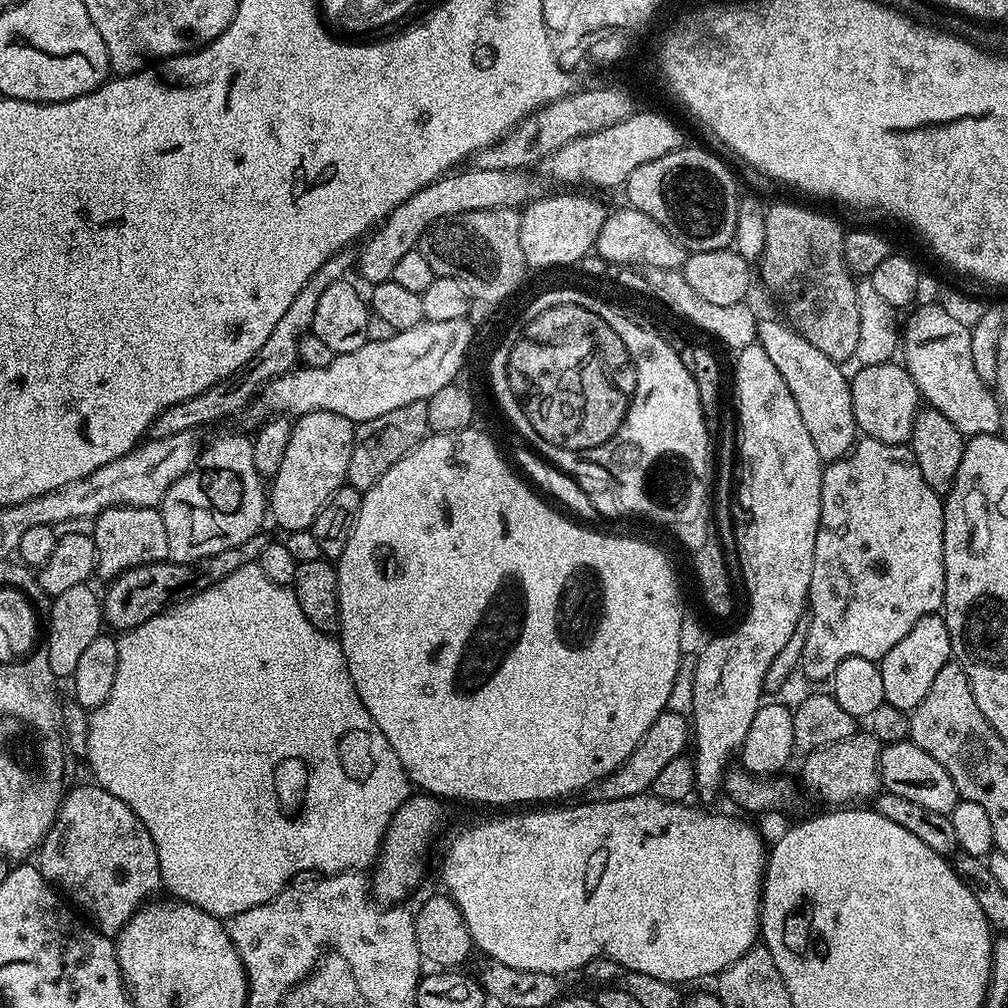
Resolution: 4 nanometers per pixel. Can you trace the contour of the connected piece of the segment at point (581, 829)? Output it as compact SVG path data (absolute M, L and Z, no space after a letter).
M651 794L635 796L634 798L618 798L617 800L592 800L588 804L576 804L573 808L556 808L560 806L552 806L549 812L536 812L540 810L524 810L521 816L496 816L493 820L480 820L477 824L472 824L469 828L464 828L452 841L448 844L448 849L444 852L444 861L440 864L440 880L444 883L443 891L458 906L458 910L462 910L462 918L466 922L466 926L472 935L472 943L477 949L480 948L489 957L489 961L501 964L502 966L510 966L514 970L526 970L534 974L550 974L551 976L563 977L564 972L572 972L582 970L586 966L586 962L590 962L595 956L606 955L612 960L619 962L621 969L629 972L641 972L642 974L650 974L650 978L662 978L668 984L684 986L687 980L700 980L703 976L715 977L717 974L729 968L734 962L738 962L738 958L742 958L742 954L746 954L750 949L757 947L758 937L760 936L760 890L764 887L764 865L766 863L766 844L764 848L764 840L760 837L758 829L750 826L744 820L735 820L732 816L719 816L716 812L700 813L696 809L691 808L691 803L681 802L679 804L665 804L663 800Z

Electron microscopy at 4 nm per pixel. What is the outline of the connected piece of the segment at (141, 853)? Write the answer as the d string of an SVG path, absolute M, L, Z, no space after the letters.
M92 782L81 788L67 789L56 821L38 849L39 855L38 867L48 883L59 889L77 909L84 908L83 915L109 938L115 937L126 926L128 919L162 888L158 850L154 850L154 838L150 838L150 830L142 826L142 822L132 813L130 806L126 806L126 802L114 798L114 794Z

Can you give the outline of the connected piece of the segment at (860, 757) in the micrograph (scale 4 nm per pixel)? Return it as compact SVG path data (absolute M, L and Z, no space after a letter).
M860 730L842 742L813 749L803 759L802 780L805 786L832 806L842 806L844 802L871 799L881 789L880 783L880 740L870 733Z

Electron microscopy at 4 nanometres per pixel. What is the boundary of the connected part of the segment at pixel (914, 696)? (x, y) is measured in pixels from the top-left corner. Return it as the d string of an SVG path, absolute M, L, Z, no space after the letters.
M943 615L918 618L918 622L914 622L914 630L910 630L910 634L906 634L906 638L902 638L902 642L898 642L898 646L894 646L894 650L890 650L878 662L882 670L884 703L911 713L918 702L922 702L922 698L930 694L930 685L938 675L938 670L942 670L942 666L946 666L951 660L950 634L946 630Z

